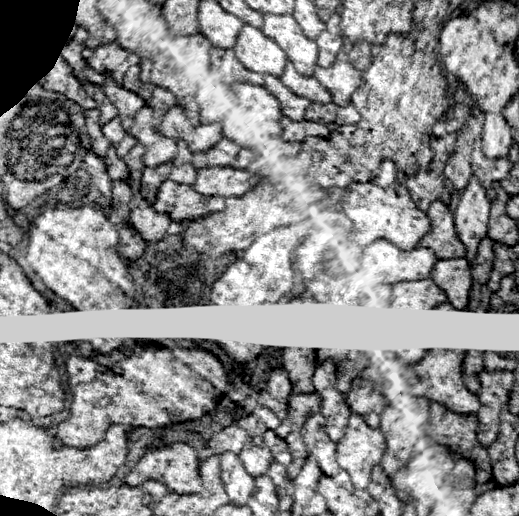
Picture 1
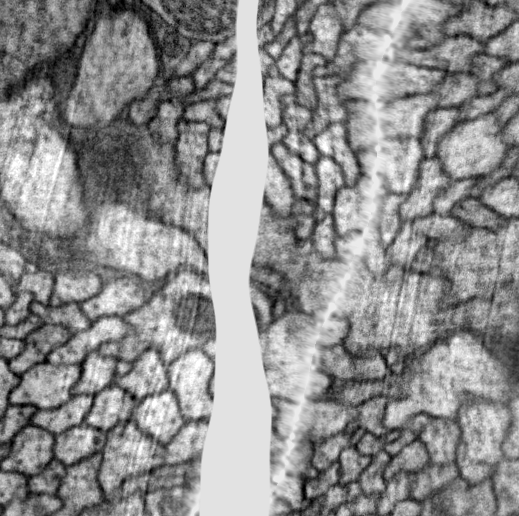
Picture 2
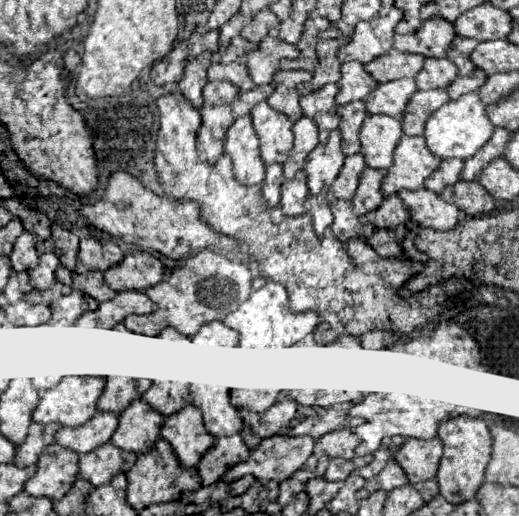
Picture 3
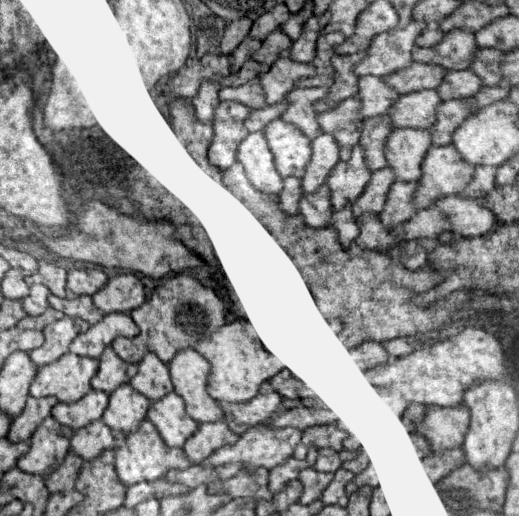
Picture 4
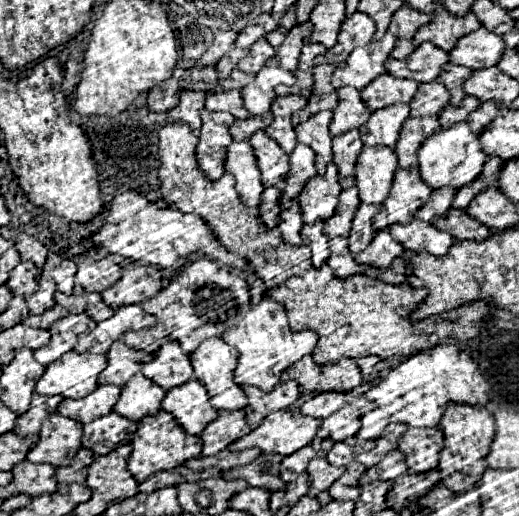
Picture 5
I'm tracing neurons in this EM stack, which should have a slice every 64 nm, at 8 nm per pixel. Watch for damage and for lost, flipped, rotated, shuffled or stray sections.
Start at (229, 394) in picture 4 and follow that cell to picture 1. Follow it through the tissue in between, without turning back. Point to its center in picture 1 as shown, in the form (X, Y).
(384, 210)

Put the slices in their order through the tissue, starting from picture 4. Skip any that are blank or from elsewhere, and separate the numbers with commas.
4, 3, 5, 2, 1

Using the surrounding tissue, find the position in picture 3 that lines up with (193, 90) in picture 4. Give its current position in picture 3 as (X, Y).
(180, 73)

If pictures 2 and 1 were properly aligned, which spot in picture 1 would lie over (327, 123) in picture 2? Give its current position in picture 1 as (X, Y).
(194, 94)

